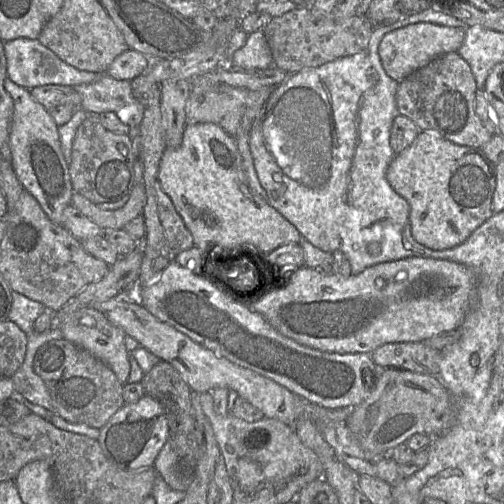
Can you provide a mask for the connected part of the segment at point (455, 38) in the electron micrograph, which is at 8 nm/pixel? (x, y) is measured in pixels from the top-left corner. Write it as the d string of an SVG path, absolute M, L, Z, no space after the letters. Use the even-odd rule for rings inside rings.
M419 22L387 33L379 46L379 56L386 74L397 83L400 83L436 57L450 52L457 52L464 41L466 28Z

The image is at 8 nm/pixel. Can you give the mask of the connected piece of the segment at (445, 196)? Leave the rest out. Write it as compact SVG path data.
M420 131L407 149L394 155L386 179L409 205L412 237L431 250L450 249L463 243L493 214L495 166L480 148L456 145L437 133Z

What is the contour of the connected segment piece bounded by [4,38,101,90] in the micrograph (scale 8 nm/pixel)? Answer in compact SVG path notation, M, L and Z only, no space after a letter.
M17 38L4 42L7 77L17 85L32 89L43 85L77 86L90 84L100 77L100 73L79 70L63 60L53 51L43 46L38 39Z

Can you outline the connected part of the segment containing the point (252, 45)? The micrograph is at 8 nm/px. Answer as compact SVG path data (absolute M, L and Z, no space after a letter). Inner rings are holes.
M262 30L248 34L243 47L231 54L229 65L241 70L261 70L273 65L272 52Z

